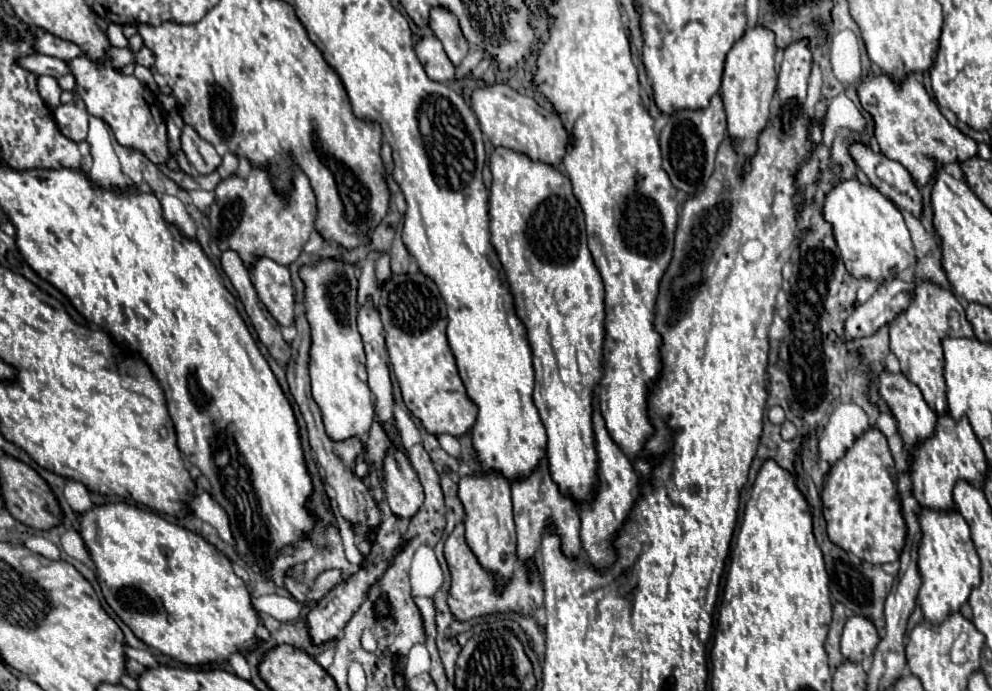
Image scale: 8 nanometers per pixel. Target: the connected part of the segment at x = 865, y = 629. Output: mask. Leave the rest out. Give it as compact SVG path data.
M851 616L841 634L841 654L847 662L861 662L869 658L879 644L875 626L861 616Z

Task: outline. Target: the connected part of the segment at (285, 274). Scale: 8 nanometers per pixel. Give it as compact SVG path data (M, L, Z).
M261 258L253 268L253 286L269 314L281 326L291 326L295 320L295 290L289 268L269 258Z

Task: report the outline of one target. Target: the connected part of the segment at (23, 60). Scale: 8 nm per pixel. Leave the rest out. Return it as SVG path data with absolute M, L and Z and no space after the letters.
M27 54L27 56L21 56L17 60L19 66L23 66L25 70L41 76L41 74L47 74L47 76L63 76L63 74L69 74L69 68L65 66L65 60L59 60L59 58L53 58L53 56L43 56L43 54Z

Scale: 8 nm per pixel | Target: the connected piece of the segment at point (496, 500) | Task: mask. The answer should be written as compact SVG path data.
M487 474L487 476L467 476L459 482L459 500L465 508L465 540L473 550L479 564L493 574L497 592L511 582L513 572L517 568L517 534L513 522L513 502L511 502L511 486L505 478Z

